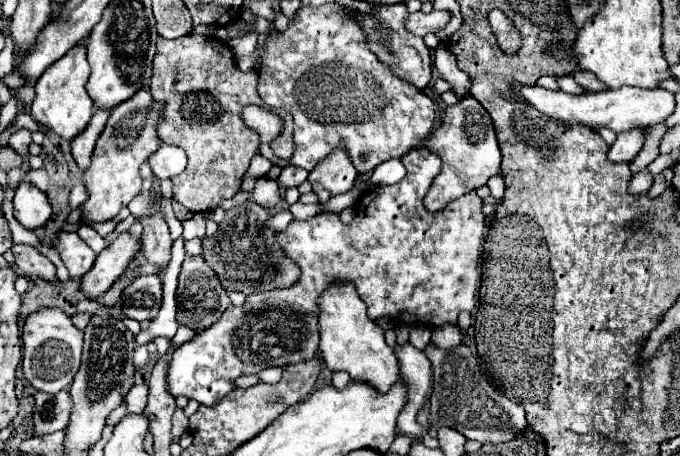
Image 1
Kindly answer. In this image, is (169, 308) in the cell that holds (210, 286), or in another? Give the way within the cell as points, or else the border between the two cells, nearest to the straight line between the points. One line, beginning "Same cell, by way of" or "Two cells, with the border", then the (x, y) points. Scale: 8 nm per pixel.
Two cells, with the border (180, 325), (180, 322), (177, 318), (177, 288), (179, 283), (179, 274), (181, 271), (181, 266), (184, 262), (186, 255)

